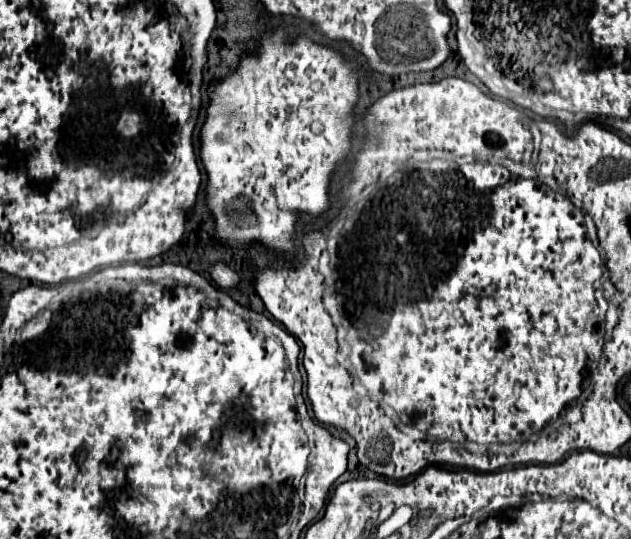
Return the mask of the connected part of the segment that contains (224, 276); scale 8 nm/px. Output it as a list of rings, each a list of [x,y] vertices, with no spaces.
[[[224,264],[214,266],[212,272],[210,272],[210,276],[212,276],[212,280],[214,280],[220,288],[224,288],[224,290],[236,288],[238,282],[240,282],[240,276],[238,276],[232,268],[228,268],[228,266],[224,266]]]

